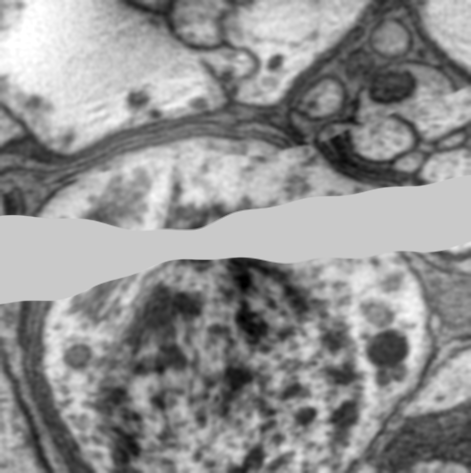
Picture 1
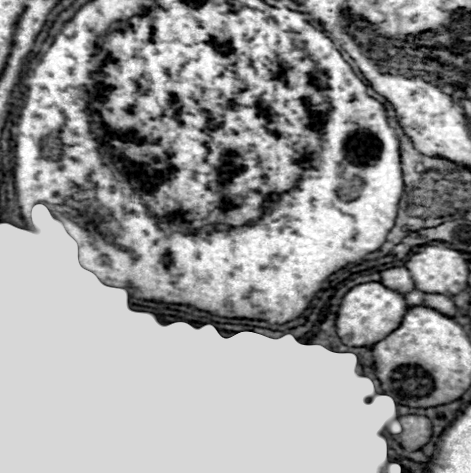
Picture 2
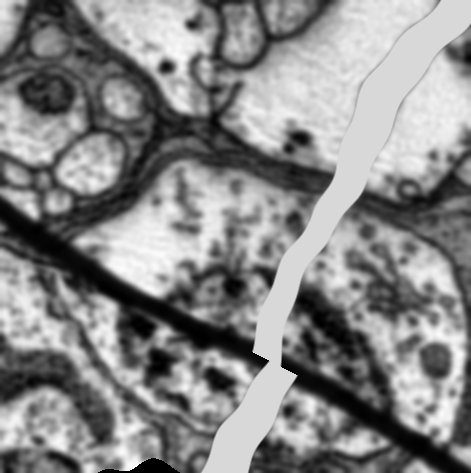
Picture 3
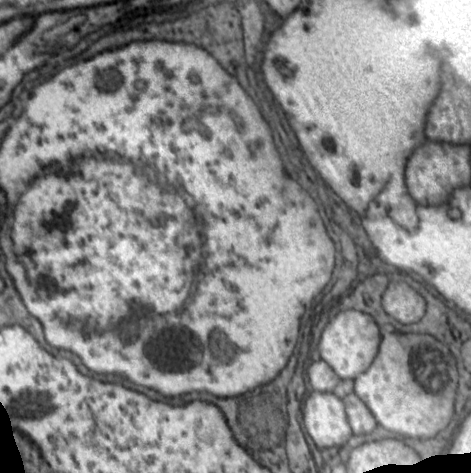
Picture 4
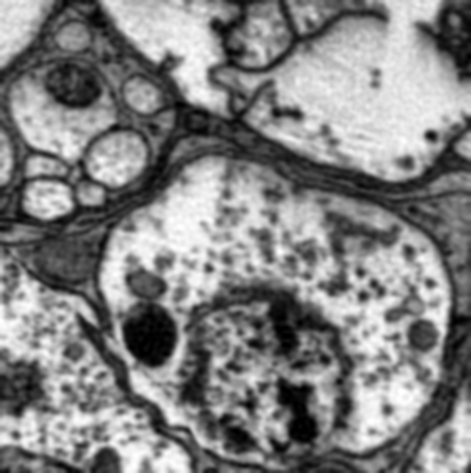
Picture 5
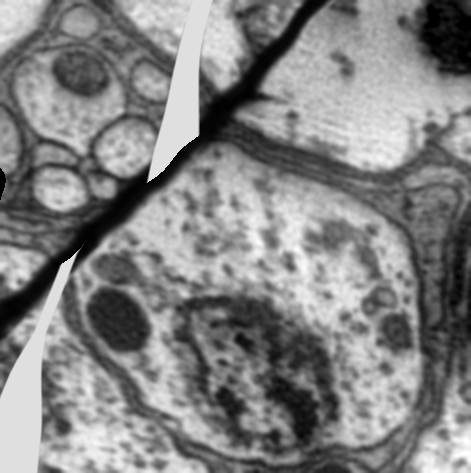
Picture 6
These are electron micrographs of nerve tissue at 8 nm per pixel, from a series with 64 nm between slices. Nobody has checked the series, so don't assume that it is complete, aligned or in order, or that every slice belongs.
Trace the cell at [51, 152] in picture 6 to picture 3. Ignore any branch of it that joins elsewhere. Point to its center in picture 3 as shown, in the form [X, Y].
[12, 173]

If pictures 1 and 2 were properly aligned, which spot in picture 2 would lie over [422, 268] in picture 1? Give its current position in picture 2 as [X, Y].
[399, 229]

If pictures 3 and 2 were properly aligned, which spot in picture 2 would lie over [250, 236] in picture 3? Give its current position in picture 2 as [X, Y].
[213, 254]

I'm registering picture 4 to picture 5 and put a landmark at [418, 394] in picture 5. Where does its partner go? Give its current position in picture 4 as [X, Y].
[54, 100]

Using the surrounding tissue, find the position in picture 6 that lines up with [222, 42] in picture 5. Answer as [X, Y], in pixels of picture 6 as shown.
[246, 34]

